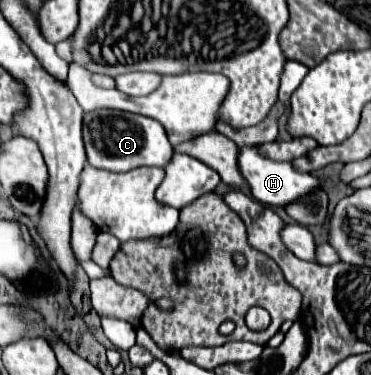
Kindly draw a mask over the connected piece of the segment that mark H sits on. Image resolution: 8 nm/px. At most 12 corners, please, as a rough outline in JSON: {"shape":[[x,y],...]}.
{"shape":[[241,148],[239,170],[253,198],[289,206],[323,186],[289,162]]}

